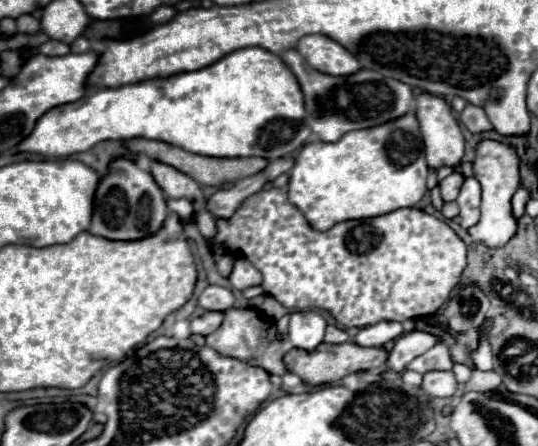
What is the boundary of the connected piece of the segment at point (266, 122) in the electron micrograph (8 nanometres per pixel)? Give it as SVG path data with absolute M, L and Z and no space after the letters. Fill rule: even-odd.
M246 47L232 51L218 59L216 63L202 67L198 71L184 71L170 77L154 77L134 85L122 87L102 87L94 89L82 99L66 105L58 105L42 119L38 119L36 129L18 143L18 151L36 153L44 157L68 157L72 153L88 151L100 141L128 141L134 137L158 139L190 153L208 157L264 157L268 161L288 157L298 151L310 137L310 127L306 125L306 111L302 91L292 71L282 63L282 59L262 47Z

